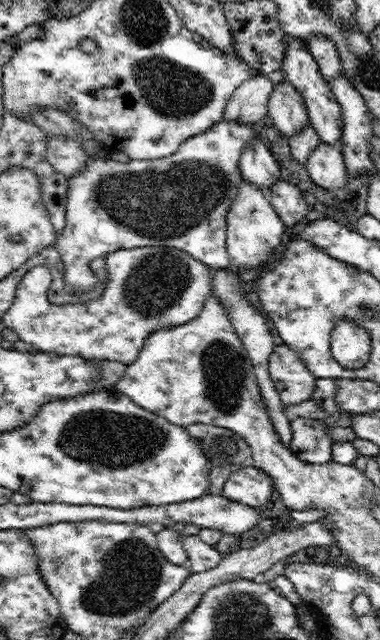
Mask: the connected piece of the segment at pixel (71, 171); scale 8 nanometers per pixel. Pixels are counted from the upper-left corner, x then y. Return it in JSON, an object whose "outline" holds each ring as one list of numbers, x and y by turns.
{"outline":[[47,135,46,158,58,174,68,179,79,175,88,157,78,141,63,135]]}

